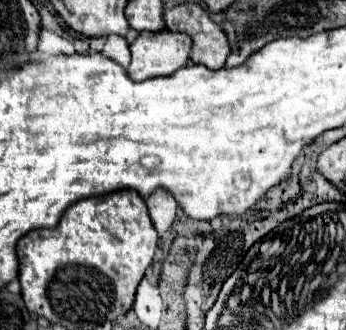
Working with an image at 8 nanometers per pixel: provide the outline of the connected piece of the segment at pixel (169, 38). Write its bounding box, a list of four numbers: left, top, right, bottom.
[126,30,192,82]

